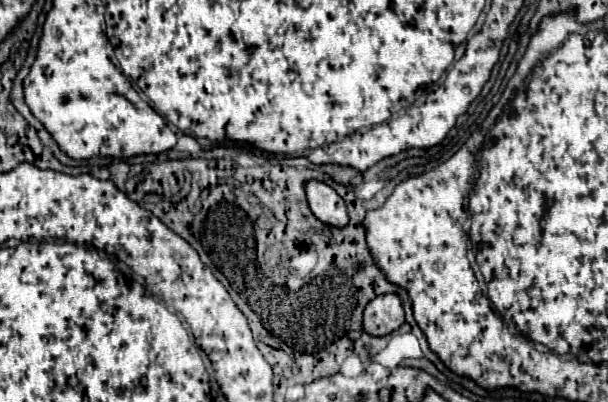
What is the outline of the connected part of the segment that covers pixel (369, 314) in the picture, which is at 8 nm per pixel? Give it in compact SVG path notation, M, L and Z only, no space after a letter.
M396 293L378 295L364 309L364 331L376 337L390 335L404 323L402 301Z

